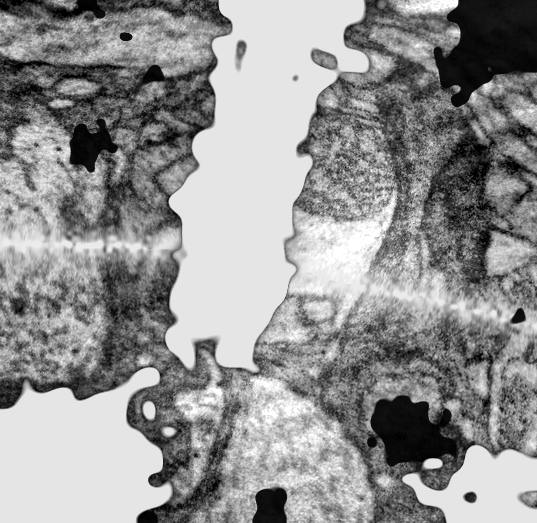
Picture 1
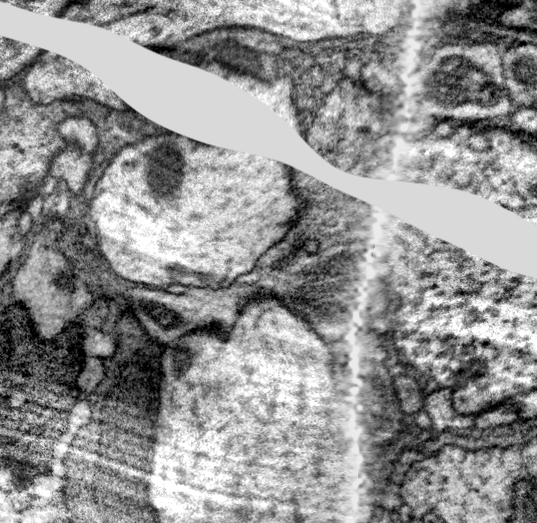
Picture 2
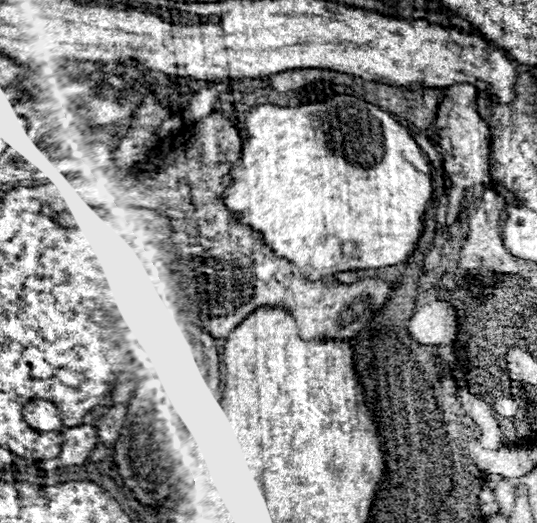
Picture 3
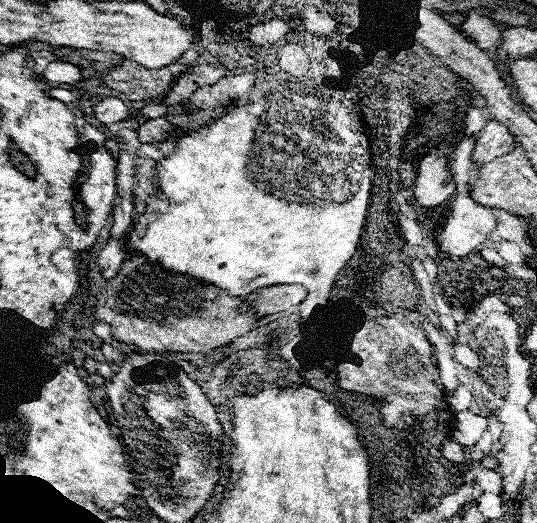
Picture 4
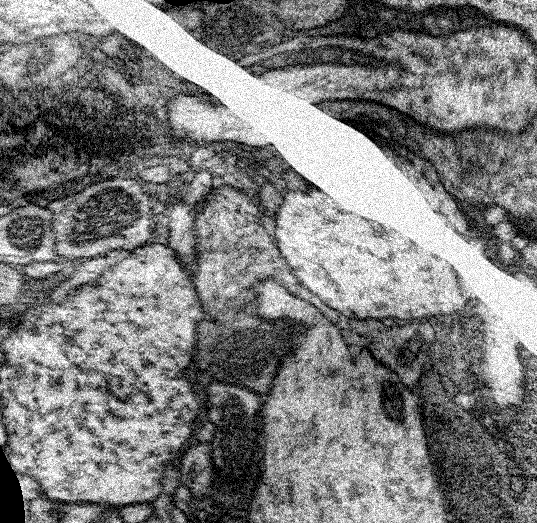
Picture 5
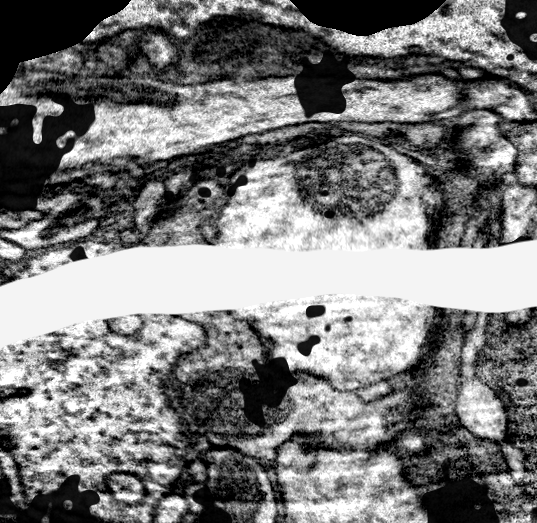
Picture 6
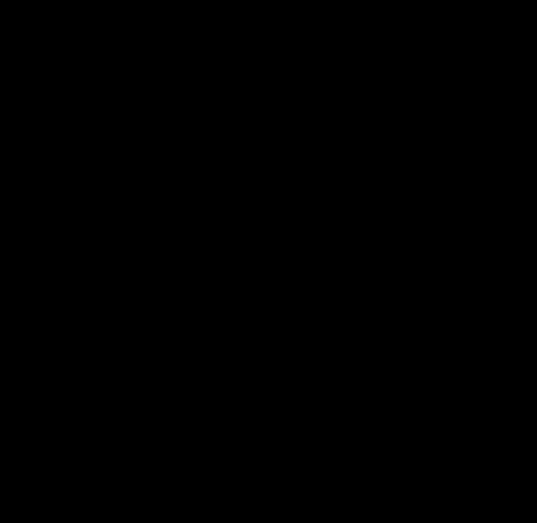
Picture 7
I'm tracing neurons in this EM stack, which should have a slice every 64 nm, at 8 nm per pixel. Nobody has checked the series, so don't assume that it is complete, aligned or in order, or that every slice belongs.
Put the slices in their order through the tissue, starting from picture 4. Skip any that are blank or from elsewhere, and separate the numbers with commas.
4, 1, 6, 3, 2, 5

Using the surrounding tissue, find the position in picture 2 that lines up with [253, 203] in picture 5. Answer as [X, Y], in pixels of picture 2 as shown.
[319, 113]

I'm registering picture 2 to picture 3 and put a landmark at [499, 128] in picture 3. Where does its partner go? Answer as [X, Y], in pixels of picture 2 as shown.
[38, 130]

